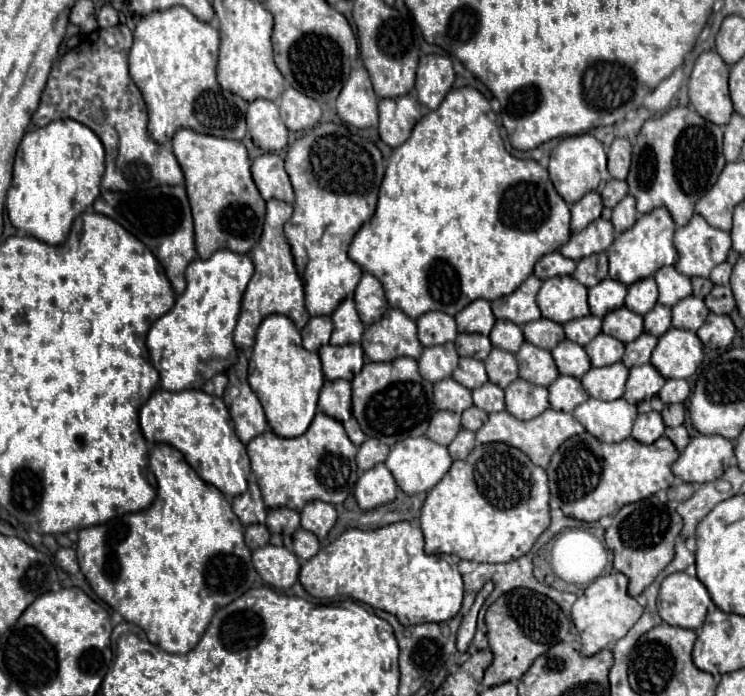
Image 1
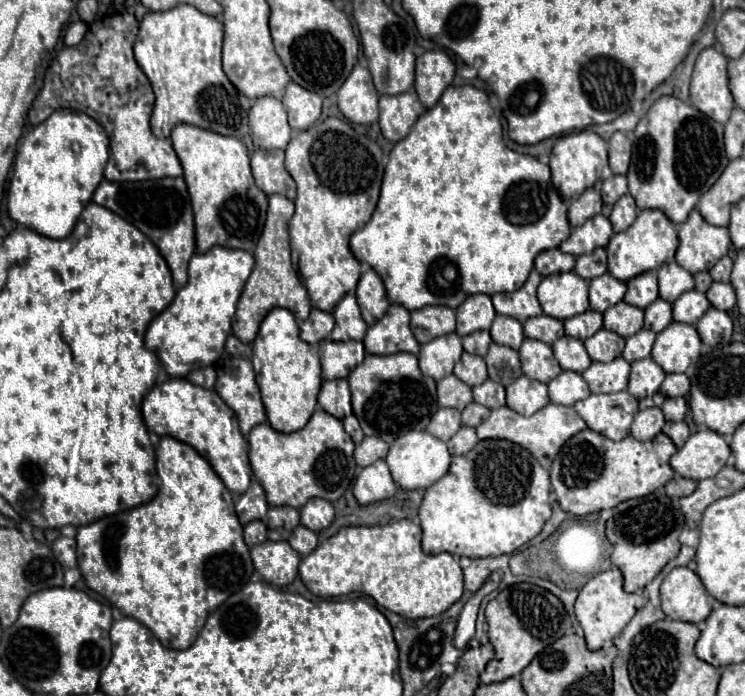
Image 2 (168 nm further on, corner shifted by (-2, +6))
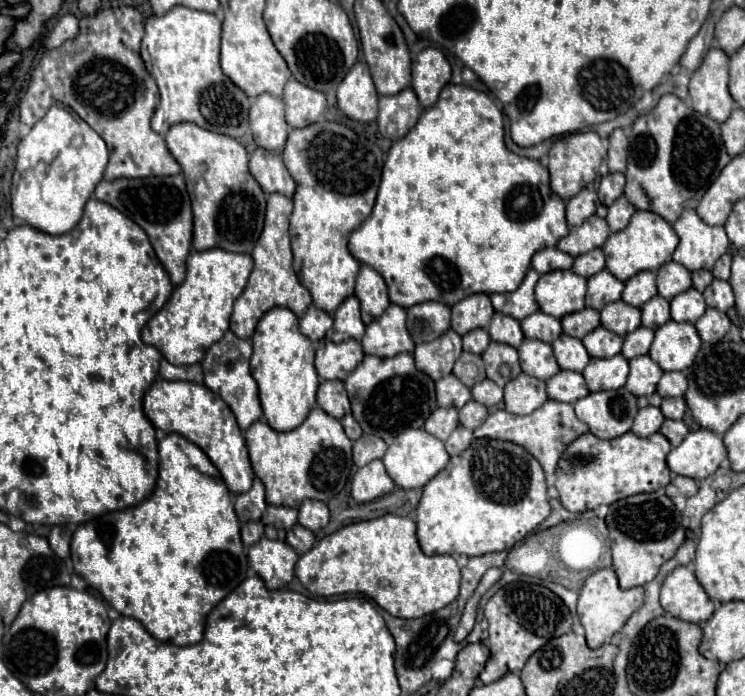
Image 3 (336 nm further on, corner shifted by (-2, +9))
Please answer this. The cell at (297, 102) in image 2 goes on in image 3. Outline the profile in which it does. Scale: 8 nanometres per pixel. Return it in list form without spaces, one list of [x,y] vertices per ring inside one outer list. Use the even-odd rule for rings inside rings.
[[[292,78],[284,88],[284,104],[288,126],[304,128],[314,124],[326,110],[326,96]]]

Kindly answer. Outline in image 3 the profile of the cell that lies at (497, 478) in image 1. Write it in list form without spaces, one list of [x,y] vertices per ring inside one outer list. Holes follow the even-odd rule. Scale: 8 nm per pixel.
[[[476,438],[468,450],[452,456],[448,466],[436,474],[426,486],[416,508],[418,542],[424,554],[466,554],[482,556],[498,550],[510,550],[524,540],[544,518],[550,516],[550,504],[546,496],[544,470],[538,460],[514,442]]]

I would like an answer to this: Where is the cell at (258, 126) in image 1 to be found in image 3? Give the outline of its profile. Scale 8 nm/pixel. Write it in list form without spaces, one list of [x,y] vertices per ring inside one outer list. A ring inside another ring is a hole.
[[[260,94],[250,108],[250,130],[254,142],[266,150],[282,150],[288,138],[284,102],[272,94]]]

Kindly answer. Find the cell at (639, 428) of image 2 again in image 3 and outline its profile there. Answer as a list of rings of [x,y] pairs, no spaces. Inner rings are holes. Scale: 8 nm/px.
[[[646,406],[638,412],[634,426],[632,426],[632,432],[646,438],[646,436],[656,434],[660,430],[662,422],[664,422],[664,414],[656,406]]]

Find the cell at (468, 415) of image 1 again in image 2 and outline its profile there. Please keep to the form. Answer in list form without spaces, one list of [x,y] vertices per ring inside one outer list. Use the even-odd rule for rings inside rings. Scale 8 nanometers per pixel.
[[[470,403],[464,411],[462,411],[462,423],[468,427],[478,427],[486,417],[488,417],[488,409],[484,405],[478,403]]]

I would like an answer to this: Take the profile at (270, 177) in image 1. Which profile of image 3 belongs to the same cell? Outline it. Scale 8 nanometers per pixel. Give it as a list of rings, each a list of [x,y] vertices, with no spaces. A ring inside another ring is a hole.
[[[256,148],[250,156],[250,174],[256,178],[256,182],[266,194],[278,192],[292,198],[296,192],[296,184],[278,152]]]

